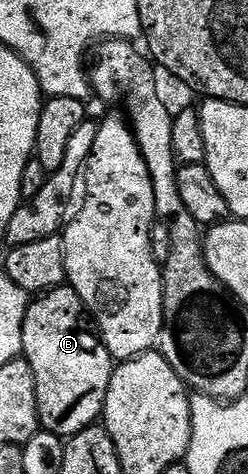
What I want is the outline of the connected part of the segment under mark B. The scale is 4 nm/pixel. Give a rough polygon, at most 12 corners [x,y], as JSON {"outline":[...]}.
{"outline":[[80,297],[28,302],[21,353],[40,428],[102,414],[113,358]]}

